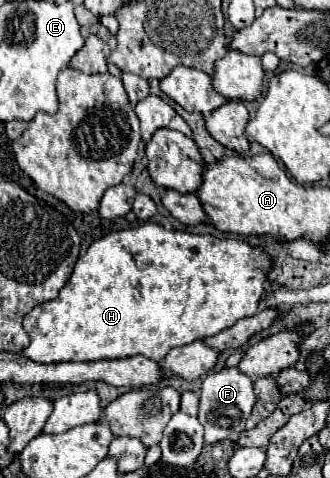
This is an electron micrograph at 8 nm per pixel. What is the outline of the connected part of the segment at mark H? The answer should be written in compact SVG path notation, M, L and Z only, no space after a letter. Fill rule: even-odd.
M142 222L142 224L134 226L134 228L110 232L108 236L102 236L102 238L94 240L90 244L90 248L86 250L86 254L78 258L70 280L60 290L60 296L56 300L42 302L42 304L34 306L22 318L22 328L30 336L30 344L22 350L22 354L26 358L30 358L34 362L42 362L42 364L56 364L56 362L96 362L96 360L128 358L128 356L136 356L136 354L144 354L148 358L160 362L176 346L186 346L186 344L190 344L194 340L202 340L202 338L214 336L220 330L226 330L226 328L234 326L240 318L254 316L258 312L258 302L260 302L260 298L266 292L264 282L268 280L266 278L266 270L268 268L270 268L270 260L262 252L262 248L254 248L254 246L250 246L246 242L240 242L240 240L234 240L234 238L216 238L216 236L210 236L210 234L190 234L190 232L182 232L182 230L164 230L156 222Z

